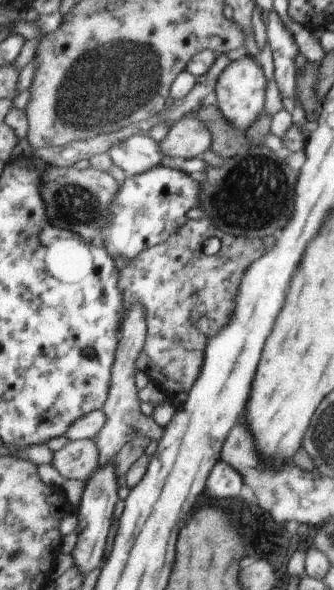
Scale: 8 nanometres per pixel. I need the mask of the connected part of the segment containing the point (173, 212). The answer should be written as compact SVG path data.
M156 166L144 174L130 176L122 182L114 202L110 204L108 226L98 244L108 246L108 254L112 258L120 256L134 260L140 252L160 246L172 234L176 234L186 222L186 212L194 208L198 200L198 182L182 170Z

